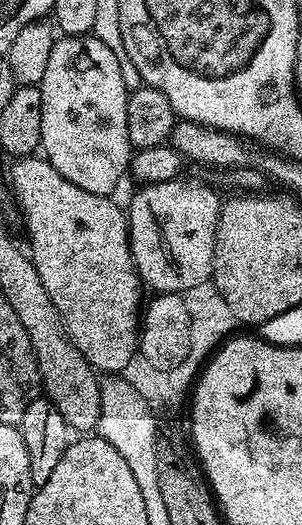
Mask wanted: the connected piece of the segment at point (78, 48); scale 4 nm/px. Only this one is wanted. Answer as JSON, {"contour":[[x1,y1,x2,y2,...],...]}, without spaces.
{"contour":[[65,35,53,44,47,69,39,82,41,92,41,153,64,176,84,192,113,195,127,177,133,146,128,139,129,87,126,86,123,61,119,53,93,36]]}

